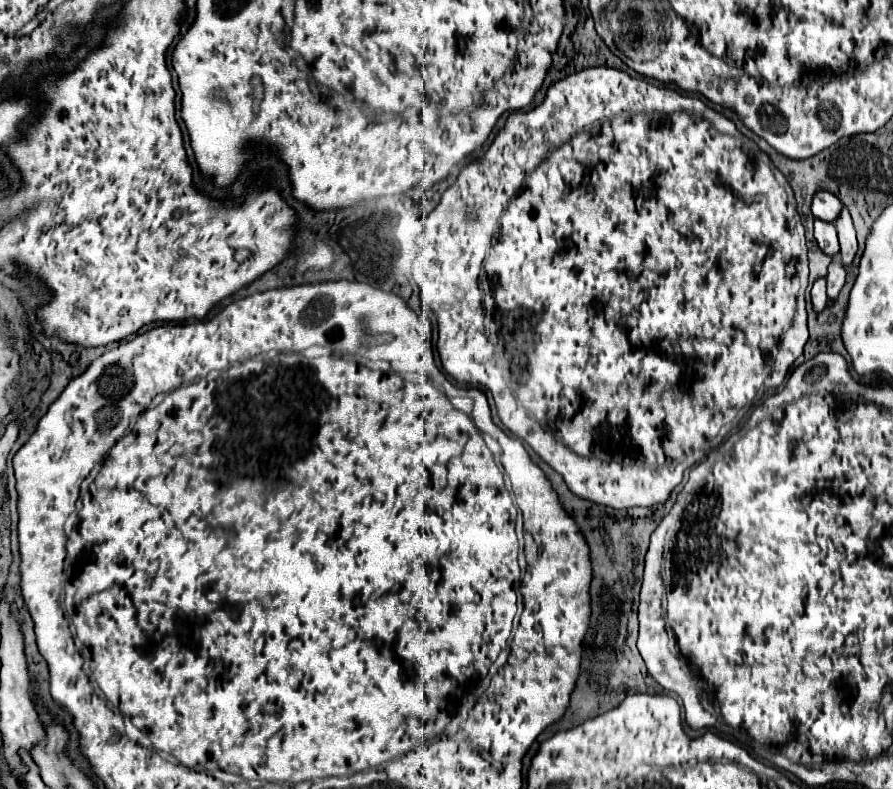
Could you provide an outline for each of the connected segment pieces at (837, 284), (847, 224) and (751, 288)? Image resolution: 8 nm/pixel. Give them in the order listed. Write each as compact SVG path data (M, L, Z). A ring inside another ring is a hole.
M839 254L833 258L833 262L829 264L829 274L827 274L827 296L829 300L837 300L841 288L845 284L845 268L839 262Z
M843 208L843 214L839 216L839 222L835 222L835 226L841 242L841 262L843 266L849 266L857 254L857 238L855 238L855 228L853 228L851 216L847 214L847 208Z
M595 66L595 68L585 68L585 70L581 70L581 72L575 72L575 74L569 74L569 76L567 76L567 78L563 78L563 80L559 80L559 82L555 82L555 84L551 84L551 86L549 86L549 90L547 90L547 94L545 94L545 100L543 100L543 102L541 102L541 104L539 104L539 106L535 106L535 108L533 108L533 110L529 110L529 112L513 112L513 114L509 114L509 118L507 118L507 120L505 120L505 126L503 126L503 128L501 128L501 130L499 130L499 132L497 132L497 136L495 136L495 140L493 140L493 144L491 144L491 146L489 146L489 150L487 150L487 152L485 152L485 154L483 154L483 156L481 156L481 158L477 158L477 160L473 160L473 162L471 162L471 164L467 164L467 166L463 166L463 168L461 168L461 172L459 172L459 176L457 176L457 180L455 180L455 184L453 184L453 186L449 186L449 188L447 188L447 190L445 190L445 194L443 194L443 198L441 198L441 202L439 202L439 204L437 204L437 208L435 208L435 210L433 210L433 212L429 212L429 214L427 214L427 216L425 216L425 220L423 220L423 232L421 232L421 234L419 234L419 236L417 236L417 260L415 260L415 264L413 264L413 280L415 280L415 282L417 282L417 286L419 286L419 290L421 290L421 300L423 300L423 306L425 306L425 308L427 308L427 310L431 310L431 312L433 312L433 314L435 314L435 316L437 316L437 324L439 324L439 340L437 340L437 348L439 348L439 354L441 354L441 362L443 362L443 368L445 368L445 370L447 370L447 372L449 372L449 374L451 374L451 376L453 376L453 378L455 378L455 380L457 380L457 382L461 382L461 384L479 384L479 386L485 386L485 388L489 388L489 390L491 390L491 394L493 394L493 400L495 400L495 406L497 406L497 416L499 416L499 420L501 420L501 422L503 422L503 426L505 426L505 428L509 428L509 430L510 430L510 435L509 435L509 436L512 436L512 437L514 437L514 438L517 438L517 439L518 439L518 440L520 440L520 441L521 441L521 443L522 443L522 444L523 444L523 446L524 446L524 448L533 448L533 452L535 452L535 454L537 454L537 456L539 456L539 458L541 458L541 460L543 460L543 462L547 462L547 464L549 464L549 466L551 466L551 468L553 468L553 470L555 470L555 472L559 472L559 474L561 474L561 476L563 476L563 480L565 480L565 482L567 482L567 486L569 486L569 490L571 490L571 492L573 492L573 494L577 494L577 496L581 496L581 498L585 498L585 500L593 500L593 502L597 502L597 504L603 504L603 506L611 506L611 508L633 508L633 506L653 506L653 504L661 504L661 502L665 502L665 500L667 500L667 498L669 498L669 494L671 494L671 490L673 490L673 488L675 488L675 486L677 486L677 484L679 484L679 482L681 482L681 480L683 480L683 474L685 474L685 470L687 470L687 468L691 468L691 466L693 466L693 464L697 464L697 462L701 462L701 460L703 460L703 458L705 458L705 456L707 456L707 452L709 452L709 450L711 450L711 448L713 448L713 447L714 447L714 446L717 446L717 445L719 445L719 444L720 444L720 443L721 443L721 442L722 442L722 441L723 441L723 438L724 438L724 437L725 437L725 436L727 436L727 435L728 435L728 434L729 434L729 432L730 432L730 431L731 431L731 430L732 430L732 429L733 429L733 428L735 428L735 427L737 427L737 426L738 426L738 424L739 424L739 422L740 422L740 421L742 421L742 420L743 420L743 419L744 419L744 417L745 417L745 416L746 416L746 415L747 415L747 414L748 414L748 413L749 413L749 408L751 408L751 407L753 407L753 406L754 406L754 405L755 405L755 403L756 403L756 402L757 402L757 401L759 401L759 400L760 400L760 399L762 399L762 398L763 398L763 396L764 396L764 394L765 394L765 393L766 393L766 392L767 392L767 390L773 390L773 388L777 388L777 386L779 386L779 384L783 384L783 380L785 380L785 374L787 374L787 372L789 372L789 368L791 368L791 364L793 364L793 362L795 362L795 360L797 360L797 358L799 358L799 356L801 356L801 354L803 354L803 346L805 346L805 342L807 342L807 341L808 341L808 339L809 339L809 331L808 331L808 327L807 327L807 311L806 311L806 304L807 304L807 302L806 302L806 298L805 298L805 286L803 286L803 282L801 282L801 274L799 274L799 268L801 268L801 266L799 266L799 262L805 262L805 276L807 276L807 286L808 286L808 276L809 276L809 267L808 267L808 264L809 264L809 263L808 263L808 259L807 259L807 253L808 253L808 248L807 248L807 240L806 240L806 237L805 237L805 230L804 230L804 227L803 227L803 224L802 224L802 222L801 222L801 216L799 216L799 212L798 212L798 211L797 211L797 202L796 202L796 199L795 199L795 196L794 196L794 193L793 193L793 190L792 190L792 188L791 188L791 186L790 186L790 184L789 184L789 182L788 182L788 180L787 180L787 179L786 179L786 178L785 178L785 176L784 176L784 175L783 175L783 174L782 174L782 173L781 173L781 178L779 178L779 172L780 172L780 171L779 171L779 170L778 170L778 169L777 169L777 168L776 168L776 167L775 167L775 166L774 166L774 165L773 165L773 163L772 163L772 162L771 162L771 160L770 160L770 158L769 158L769 157L768 157L768 156L765 156L765 154L763 154L763 152L761 152L761 150L759 150L759 146L757 146L757 144L755 144L755 142L753 142L753 140L749 140L749 138L747 138L747 136L743 136L743 134L739 134L739 138L731 138L731 134L719 134L719 130L711 130L711 126L707 126L707 122L709 122L709 114L711 114L711 112L713 112L713 110L711 110L711 108L707 108L707 106L705 106L705 104L703 104L703 100L699 100L699 98L689 98L689 96L681 96L681 94L677 94L677 92L675 92L675 90L669 90L669 88L659 88L659 86L653 86L653 84L649 84L649 82L645 82L645 80L641 80L641 78L633 78L633 76L629 76L629 74L625 74L625 72L621 72L621 70L615 70L615 68L607 68L607 66ZM651 182L653 182L653 184L655 184L655 186L657 186L657 198L651 198ZM707 274L723 274L723 278L707 278Z

